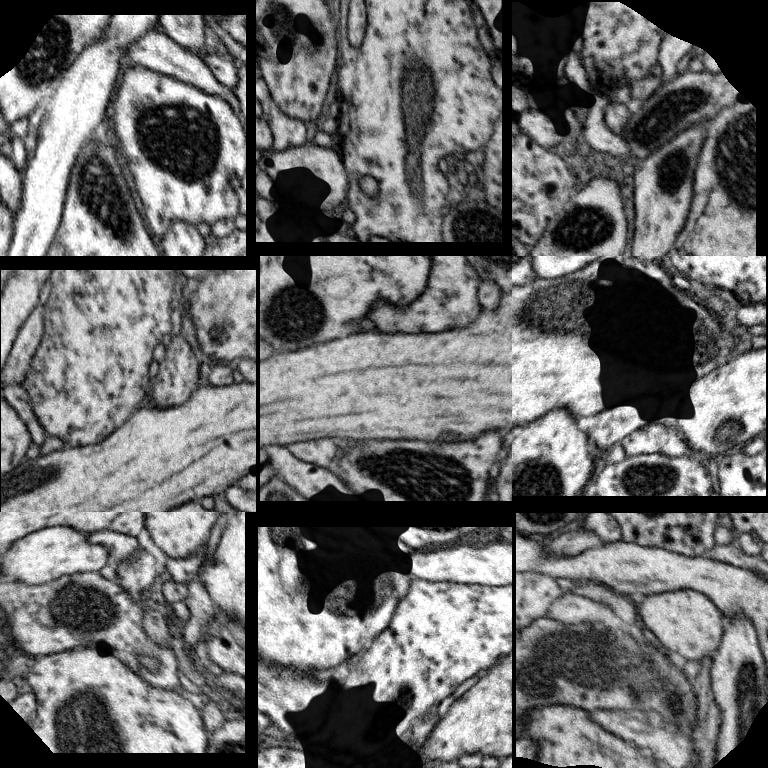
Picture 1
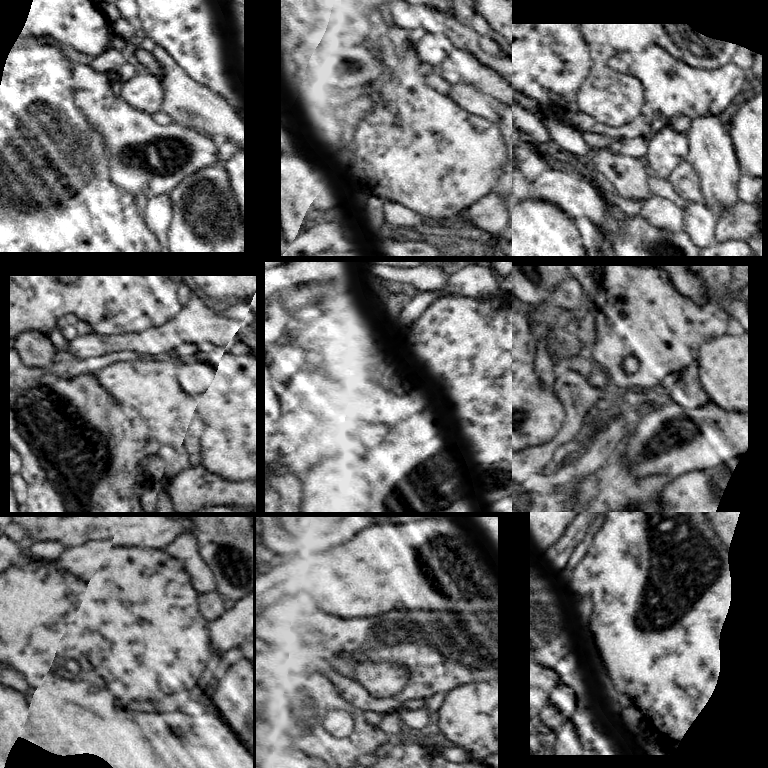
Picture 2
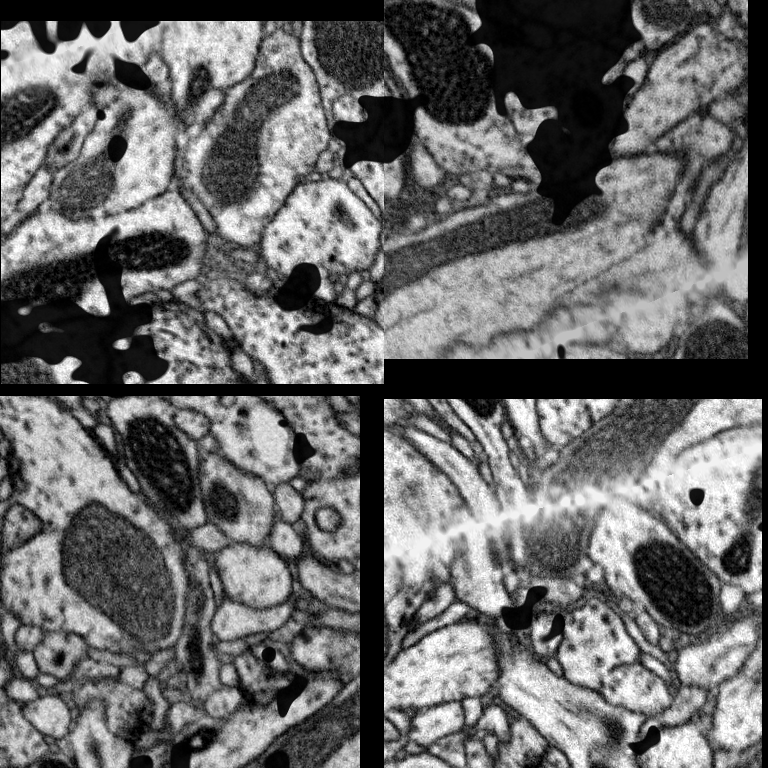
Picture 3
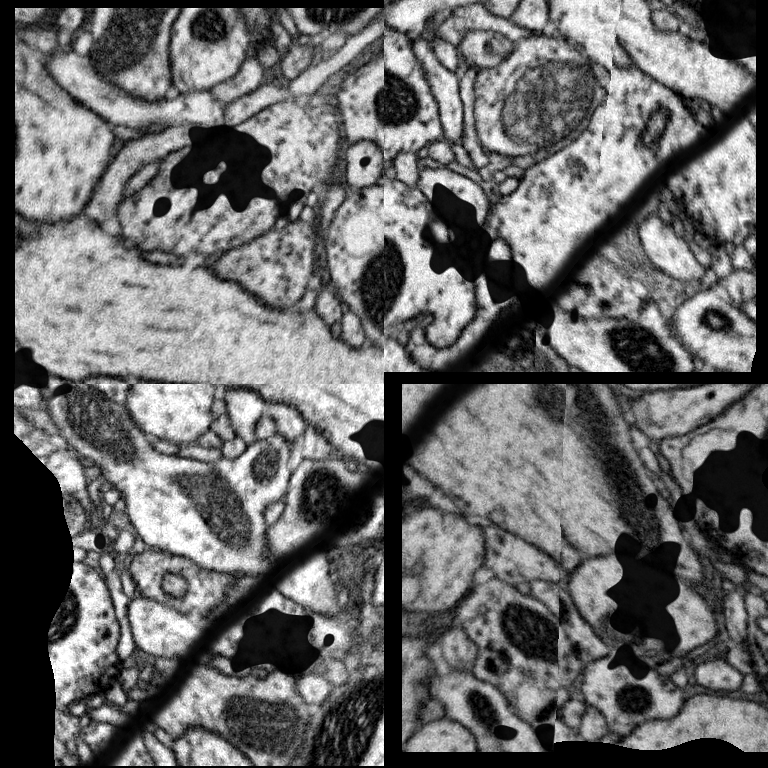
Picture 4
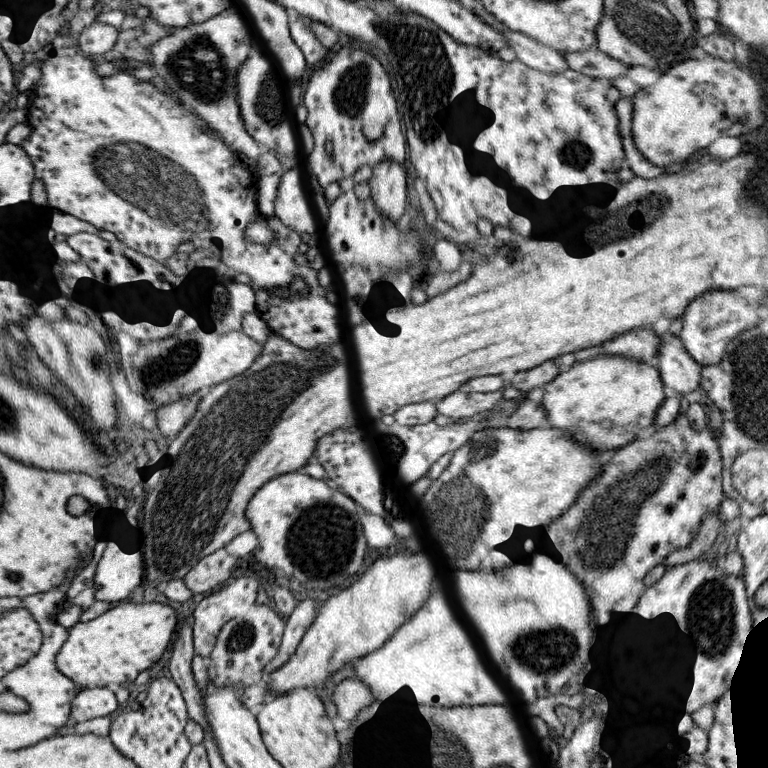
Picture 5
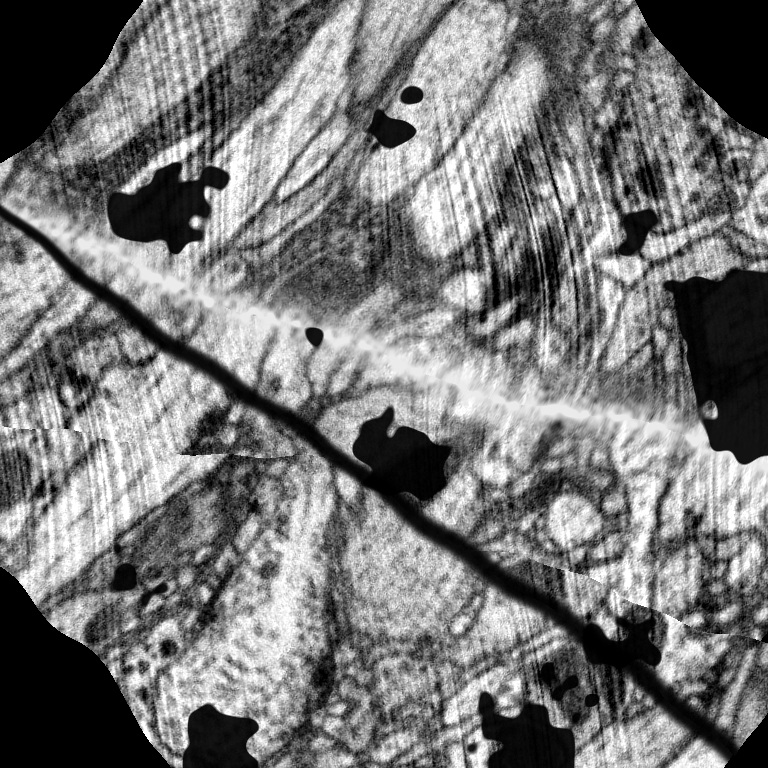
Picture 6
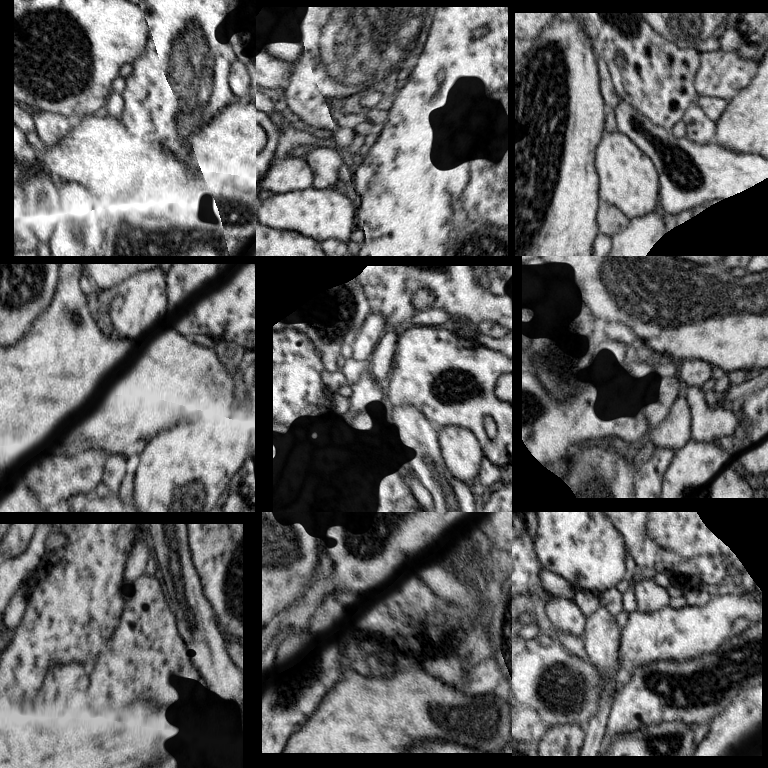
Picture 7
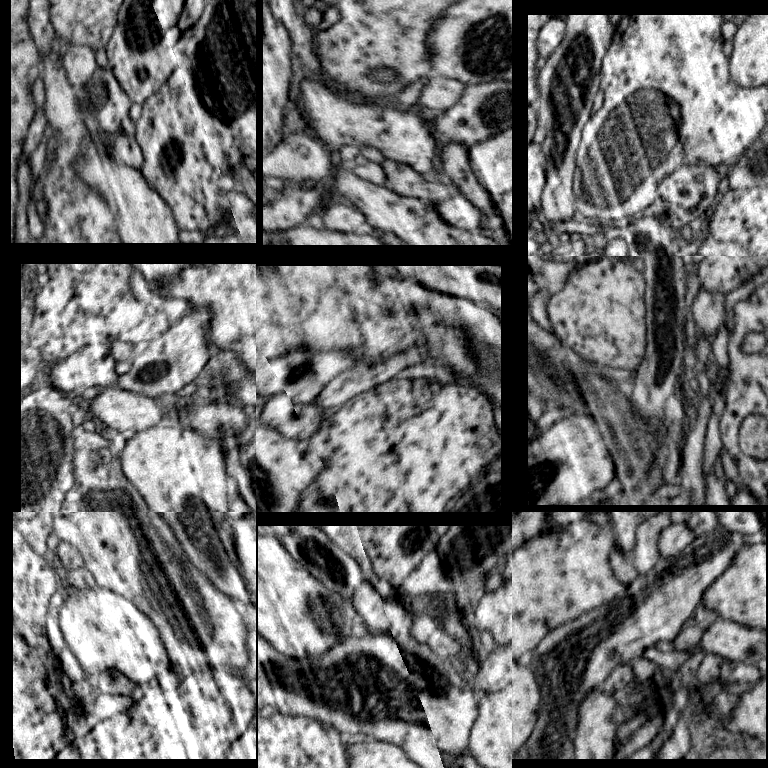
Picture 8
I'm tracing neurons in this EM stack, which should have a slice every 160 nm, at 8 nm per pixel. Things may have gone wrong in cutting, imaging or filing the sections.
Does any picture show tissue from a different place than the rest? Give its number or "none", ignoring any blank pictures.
6

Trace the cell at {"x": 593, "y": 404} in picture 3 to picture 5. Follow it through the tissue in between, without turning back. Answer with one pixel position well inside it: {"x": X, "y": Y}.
{"x": 170, "y": 420}

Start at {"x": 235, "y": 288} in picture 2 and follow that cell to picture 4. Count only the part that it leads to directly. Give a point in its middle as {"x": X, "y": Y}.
{"x": 538, "y": 92}

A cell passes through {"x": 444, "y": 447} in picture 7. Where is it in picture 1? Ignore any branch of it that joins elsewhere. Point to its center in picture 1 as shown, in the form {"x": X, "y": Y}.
{"x": 182, "y": 247}

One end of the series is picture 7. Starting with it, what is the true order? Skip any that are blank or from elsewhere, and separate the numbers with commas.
7, 4, 1, 5, 3, 8, 2

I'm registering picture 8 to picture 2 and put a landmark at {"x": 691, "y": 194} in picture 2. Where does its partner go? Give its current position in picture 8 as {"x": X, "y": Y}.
{"x": 692, "y": 548}

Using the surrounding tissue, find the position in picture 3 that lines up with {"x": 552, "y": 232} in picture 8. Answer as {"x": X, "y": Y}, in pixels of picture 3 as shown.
{"x": 207, "y": 656}

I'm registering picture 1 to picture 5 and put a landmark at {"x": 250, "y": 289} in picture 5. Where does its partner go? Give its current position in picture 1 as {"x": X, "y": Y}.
{"x": 431, "y": 228}

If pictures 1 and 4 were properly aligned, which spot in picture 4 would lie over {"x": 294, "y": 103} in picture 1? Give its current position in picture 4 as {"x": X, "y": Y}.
{"x": 488, "y": 144}

